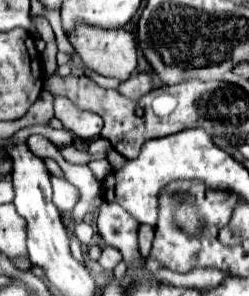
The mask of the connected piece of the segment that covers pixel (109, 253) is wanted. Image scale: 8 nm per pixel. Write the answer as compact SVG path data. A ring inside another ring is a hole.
M105 247L105 251L103 251L99 263L101 263L103 269L113 271L113 269L117 267L117 263L121 263L121 259L123 259L123 257L121 257L121 253L119 253L115 247Z

